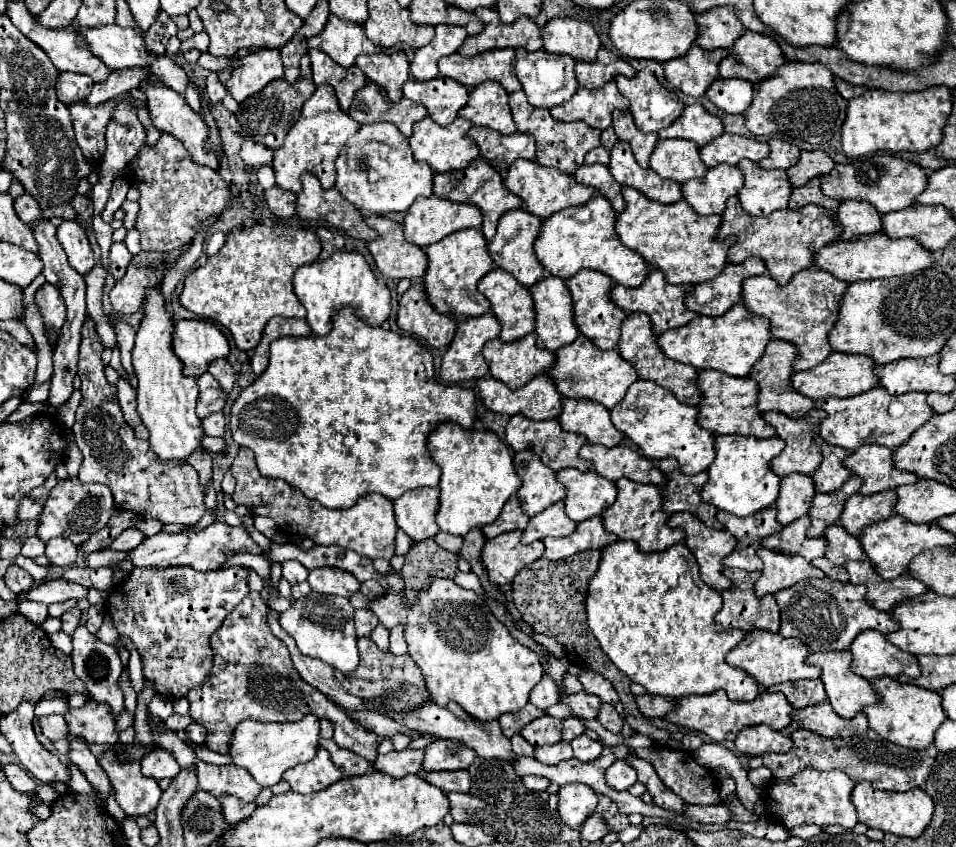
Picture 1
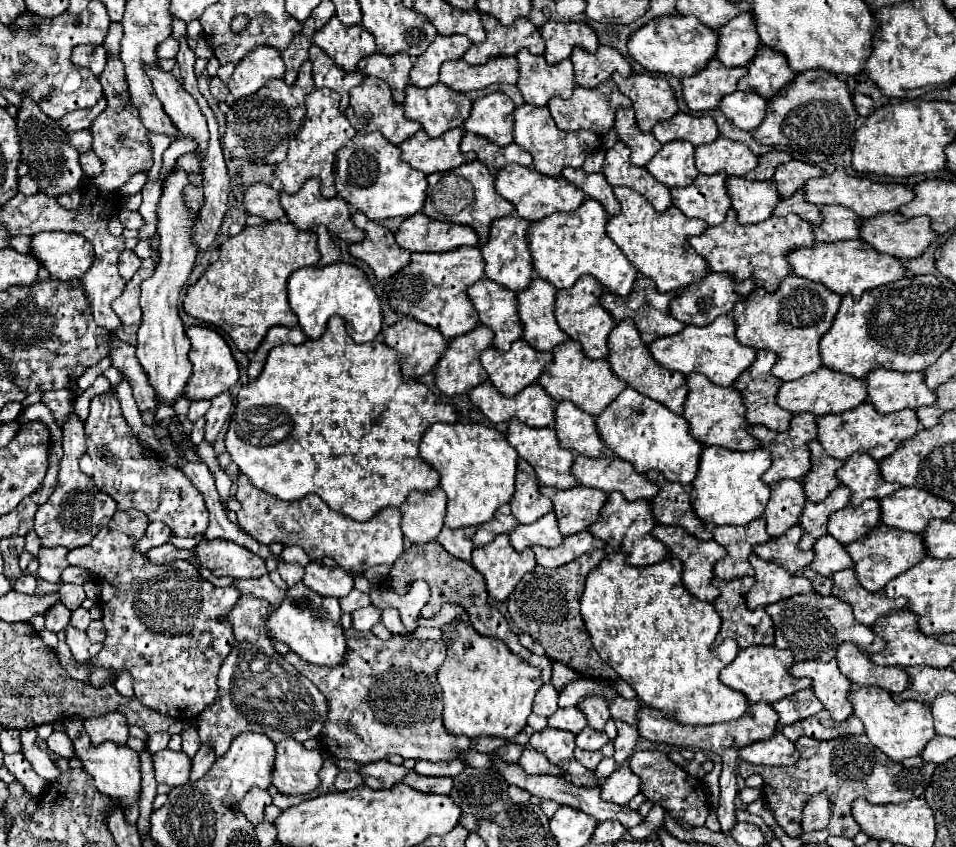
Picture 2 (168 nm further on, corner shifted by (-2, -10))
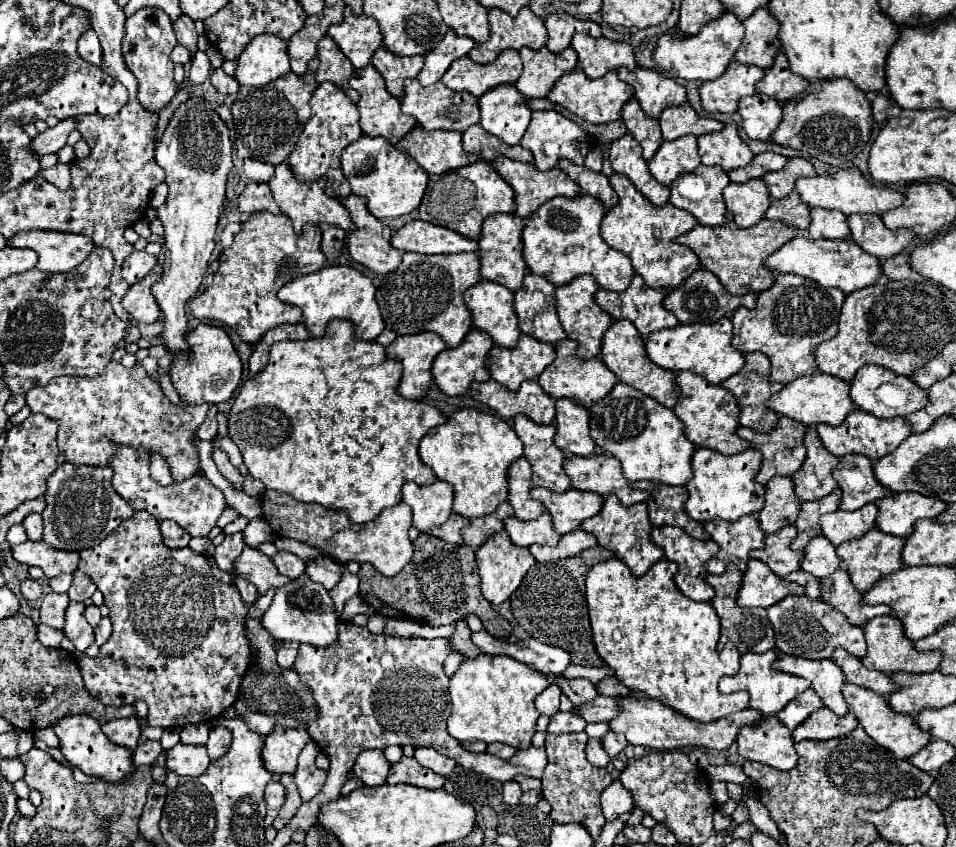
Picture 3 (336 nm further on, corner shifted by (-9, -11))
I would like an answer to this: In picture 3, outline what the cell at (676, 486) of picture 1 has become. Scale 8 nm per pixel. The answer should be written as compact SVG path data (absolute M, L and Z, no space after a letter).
M647 480L635 482L633 488L651 490L651 498L647 500L649 506L649 520L655 526L679 526L689 536L697 540L709 540L709 532L703 528L701 522L695 522L685 512L687 502L687 488L685 486L669 486L669 484L651 484Z

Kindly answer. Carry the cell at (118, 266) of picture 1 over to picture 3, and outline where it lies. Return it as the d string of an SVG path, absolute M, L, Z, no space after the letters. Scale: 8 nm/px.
M133 252L123 262L123 280L129 284L135 284L143 276L147 276L155 264L157 264L155 256L147 254L147 252Z

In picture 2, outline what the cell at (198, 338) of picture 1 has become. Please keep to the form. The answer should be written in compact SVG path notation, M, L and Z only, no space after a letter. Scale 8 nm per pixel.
M190 327L186 331L192 349L190 349L190 361L194 365L194 373L186 383L186 393L184 397L188 401L198 401L198 399L212 399L224 391L230 391L236 383L238 383L238 365L230 353L230 347L226 345L226 341L222 339L222 335L218 335L214 329L210 327Z

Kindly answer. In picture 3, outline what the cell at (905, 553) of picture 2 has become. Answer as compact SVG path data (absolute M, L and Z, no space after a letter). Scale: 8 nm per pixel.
M871 528L865 536L861 536L859 540L853 540L853 542L845 542L845 544L839 544L837 546L837 554L839 558L843 560L847 572L851 574L851 582L853 586L859 590L859 592L869 592L881 578L901 570L905 564L903 564L903 558L901 558L901 552L903 552L903 546L905 546L905 540L903 538L897 538L893 534L885 534L881 532L879 528Z

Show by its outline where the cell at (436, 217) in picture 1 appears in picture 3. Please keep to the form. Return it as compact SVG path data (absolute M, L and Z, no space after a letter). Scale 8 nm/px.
M413 220L397 230L391 238L391 244L405 252L419 254L457 254L457 252L477 252L477 240L469 240L459 232L453 232L443 226L435 226L423 220Z

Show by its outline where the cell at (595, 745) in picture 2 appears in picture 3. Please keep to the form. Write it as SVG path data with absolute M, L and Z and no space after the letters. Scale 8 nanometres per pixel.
M607 732L601 740L601 746L611 758L617 758L617 754L623 752L623 748L627 746L627 740L625 740L625 736L621 736L617 732Z

